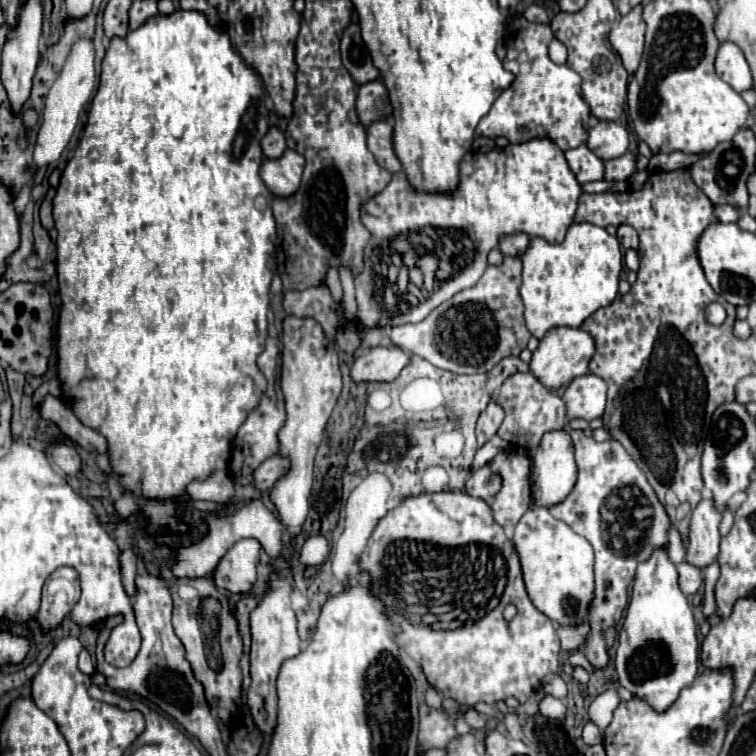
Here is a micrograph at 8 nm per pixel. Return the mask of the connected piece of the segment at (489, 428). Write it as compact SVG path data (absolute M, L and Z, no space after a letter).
M489 402L489 406L483 410L483 414L477 420L477 442L479 446L483 446L491 436L497 434L501 422L505 418L505 410L501 410L501 406L497 406L497 402Z

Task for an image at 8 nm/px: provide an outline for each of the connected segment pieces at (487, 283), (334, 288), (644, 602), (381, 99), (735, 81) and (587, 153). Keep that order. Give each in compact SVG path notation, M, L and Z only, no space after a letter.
M505 256L501 266L489 266L481 280L459 294L455 294L451 300L439 304L425 320L417 324L401 324L391 328L391 342L393 346L413 352L431 364L435 364L441 370L449 370L455 374L479 374L479 372L489 372L501 358L505 356L519 356L531 338L529 330L525 328L523 320L523 302L519 296L519 286L521 286L521 258L511 258Z
M330 267L326 274L326 284L329 287L331 294L337 302L343 304L343 289L341 286L338 270Z
M667 546L653 550L653 554L639 564L615 654L617 682L649 702L657 712L667 710L677 700L679 692L693 682L699 670L699 642L693 610L679 588L677 564L669 560L667 550Z
M373 80L367 84L359 86L357 92L357 114L359 120L369 126L373 120L381 120L391 116L391 102L389 102L389 94L387 88L383 86L381 80Z
M723 42L717 52L715 70L721 80L725 80L735 92L743 92L753 88L753 78L749 64L745 62L745 54L733 42Z
M581 144L573 150L567 150L565 158L569 162L569 168L573 170L573 174L577 176L577 180L581 184L593 182L593 180L603 180L605 162L601 158L597 158L585 144Z

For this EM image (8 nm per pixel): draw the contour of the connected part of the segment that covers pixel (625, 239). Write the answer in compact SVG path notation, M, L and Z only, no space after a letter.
M619 226L619 228L617 228L617 238L619 238L619 242L621 242L621 246L623 246L625 250L627 250L627 248L637 250L637 248L639 248L639 236L637 236L635 228L631 228L631 226Z

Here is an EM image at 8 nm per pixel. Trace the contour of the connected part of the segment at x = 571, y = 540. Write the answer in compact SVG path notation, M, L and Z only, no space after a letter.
M531 506L523 518L515 526L513 544L519 554L521 566L523 566L523 580L527 586L527 594L537 610L541 610L545 616L549 616L559 626L579 626L589 618L589 606L593 602L593 546L587 538L573 532L565 522L553 518L547 508Z

